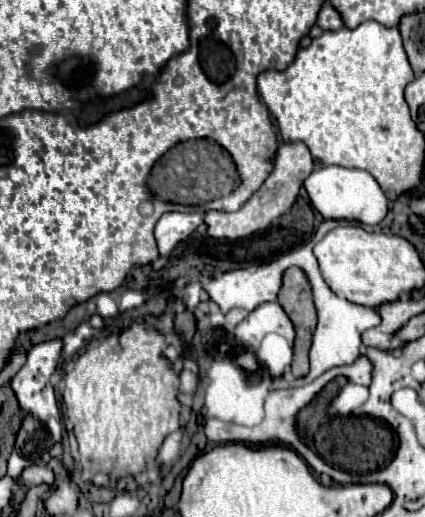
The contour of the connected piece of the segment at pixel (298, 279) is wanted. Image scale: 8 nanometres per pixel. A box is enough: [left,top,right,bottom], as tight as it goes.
[278,267,316,377]

